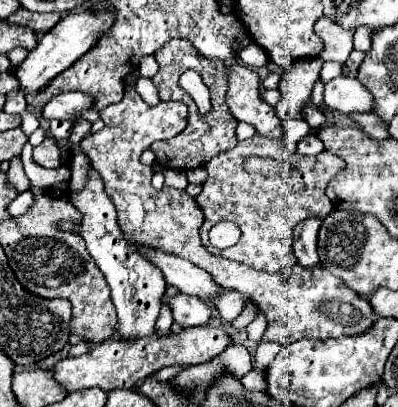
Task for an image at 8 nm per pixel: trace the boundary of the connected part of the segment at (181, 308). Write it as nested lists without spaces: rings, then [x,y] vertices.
[[[177,294],[171,298],[171,310],[173,318],[179,326],[183,328],[193,328],[193,326],[205,326],[211,318],[211,308],[201,302],[199,298],[191,298],[187,294]]]

